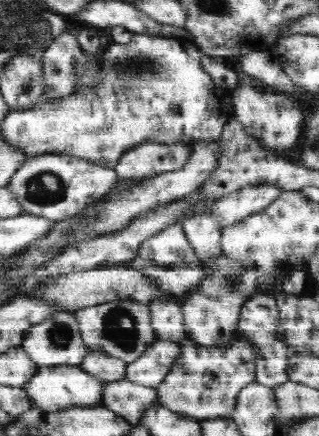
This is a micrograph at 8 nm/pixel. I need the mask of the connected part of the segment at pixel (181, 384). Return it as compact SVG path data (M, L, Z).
M188 340L178 342L180 353L164 381L157 385L158 403L186 418L206 420L230 416L243 387L255 381L255 353L246 342L206 347Z

